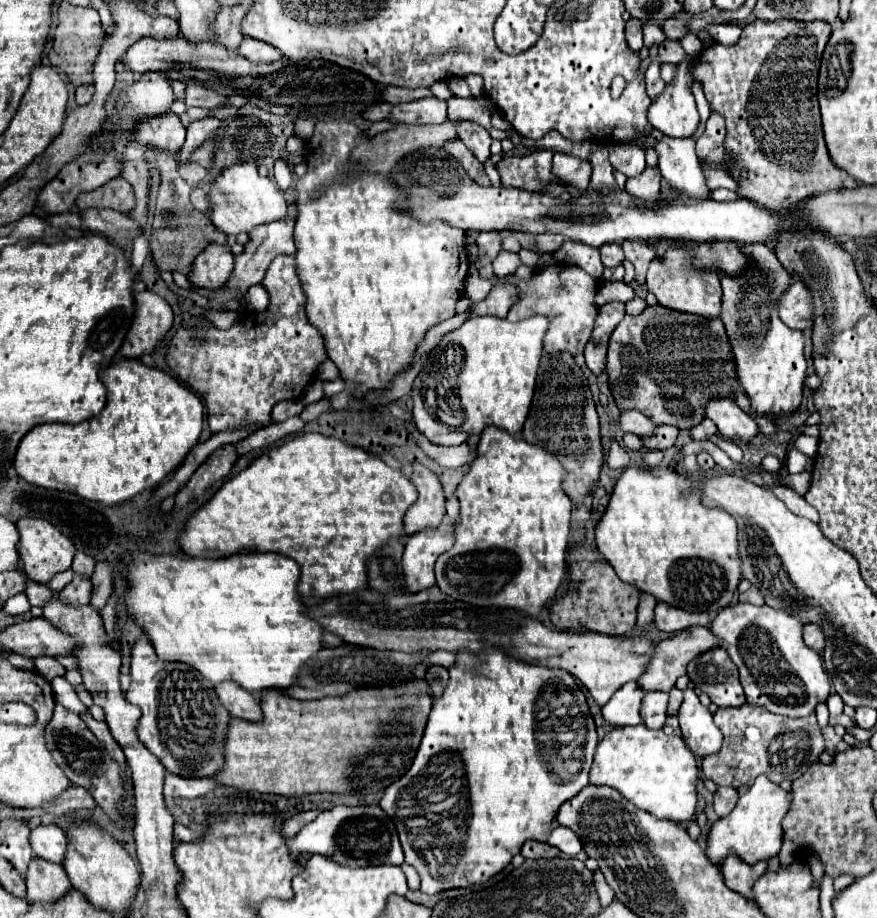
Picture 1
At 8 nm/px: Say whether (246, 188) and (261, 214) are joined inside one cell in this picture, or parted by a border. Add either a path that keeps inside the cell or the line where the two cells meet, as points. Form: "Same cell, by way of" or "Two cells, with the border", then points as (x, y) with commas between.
Same cell, by way of (256, 201)

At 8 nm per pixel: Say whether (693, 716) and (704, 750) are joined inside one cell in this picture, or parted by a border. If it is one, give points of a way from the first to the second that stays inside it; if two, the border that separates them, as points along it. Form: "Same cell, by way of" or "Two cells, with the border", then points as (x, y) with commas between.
Same cell, by way of (712, 745)

